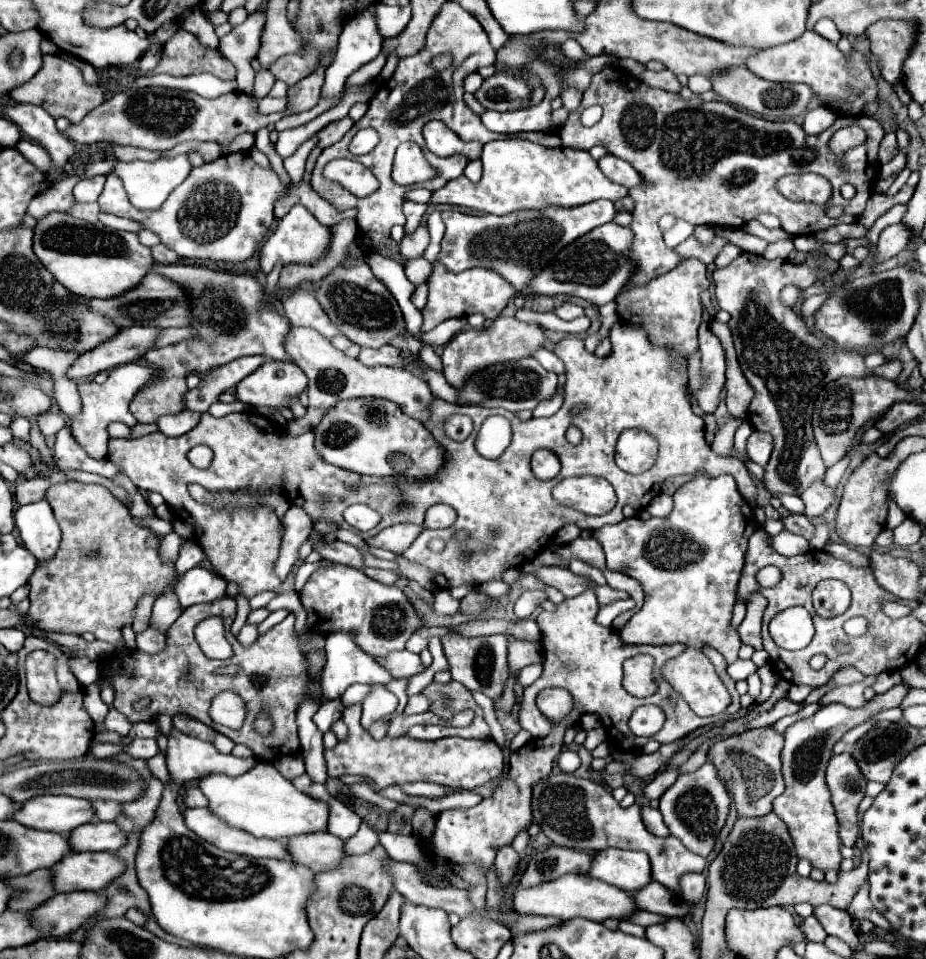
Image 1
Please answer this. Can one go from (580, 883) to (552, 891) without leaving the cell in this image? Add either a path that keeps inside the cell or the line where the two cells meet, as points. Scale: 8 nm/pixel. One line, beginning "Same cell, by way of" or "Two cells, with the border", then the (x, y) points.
Same cell, by way of (566, 887)

